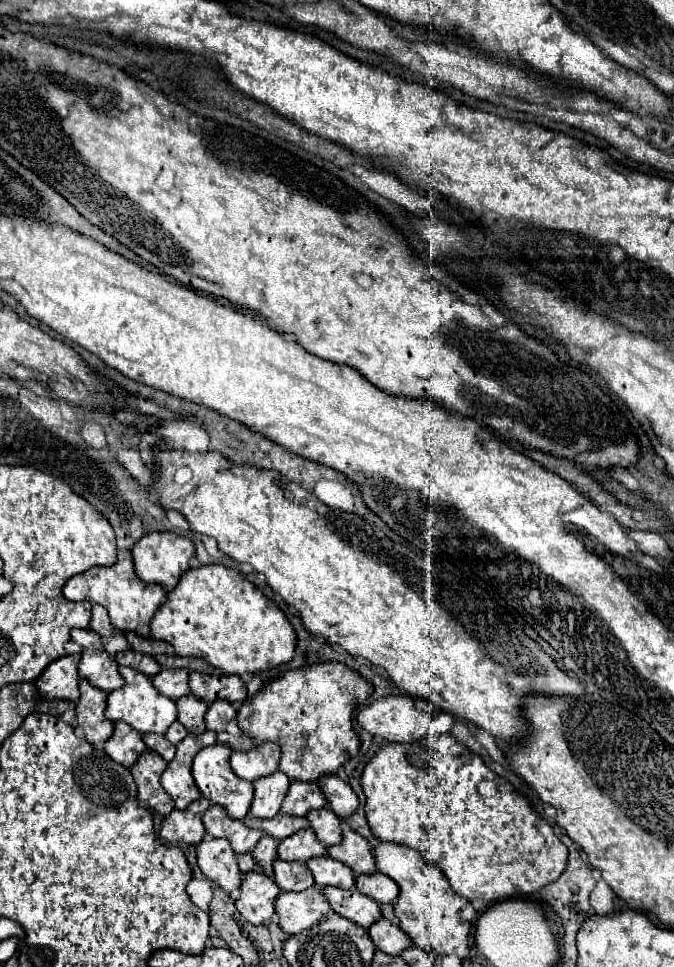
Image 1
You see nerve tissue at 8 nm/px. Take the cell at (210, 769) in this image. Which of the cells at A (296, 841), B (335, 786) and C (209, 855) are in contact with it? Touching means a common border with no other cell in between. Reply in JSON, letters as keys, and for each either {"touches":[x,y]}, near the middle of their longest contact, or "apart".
{"A":"apart","B":"apart","C":"apart"}

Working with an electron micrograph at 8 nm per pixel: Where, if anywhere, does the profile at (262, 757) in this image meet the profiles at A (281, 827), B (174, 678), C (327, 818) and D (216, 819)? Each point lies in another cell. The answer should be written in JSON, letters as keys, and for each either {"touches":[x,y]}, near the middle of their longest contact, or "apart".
{"A":"apart","B":"apart","C":"apart","D":"apart"}

